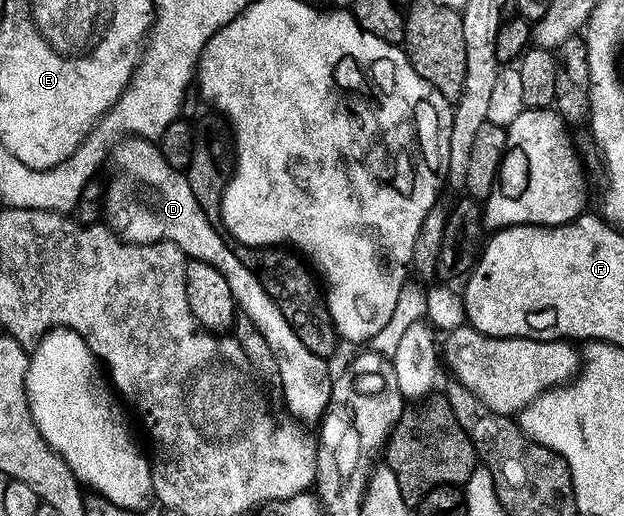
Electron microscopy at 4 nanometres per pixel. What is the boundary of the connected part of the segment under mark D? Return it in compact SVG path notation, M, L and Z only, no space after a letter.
M131 137L113 147L108 156L113 164L104 200L109 227L128 244L146 245L156 244L162 240L170 241L171 244L178 245L182 249L185 257L210 263L216 270L220 270L228 282L230 291L232 291L237 309L252 320L252 324L262 334L267 346L272 351L280 374L280 393L283 394L286 406L291 411L289 413L297 421L303 423L319 421L328 408L330 394L332 393L332 373L330 374L328 368L329 361L325 357L311 353L299 341L293 328L283 317L282 310L279 310L277 303L267 294L255 272L250 271L242 263L239 253L234 248L233 250L230 249L226 244L227 239L216 232L215 223L209 219L199 206L197 198L194 197L187 175L183 171L170 166L161 153L159 145L147 137Z

